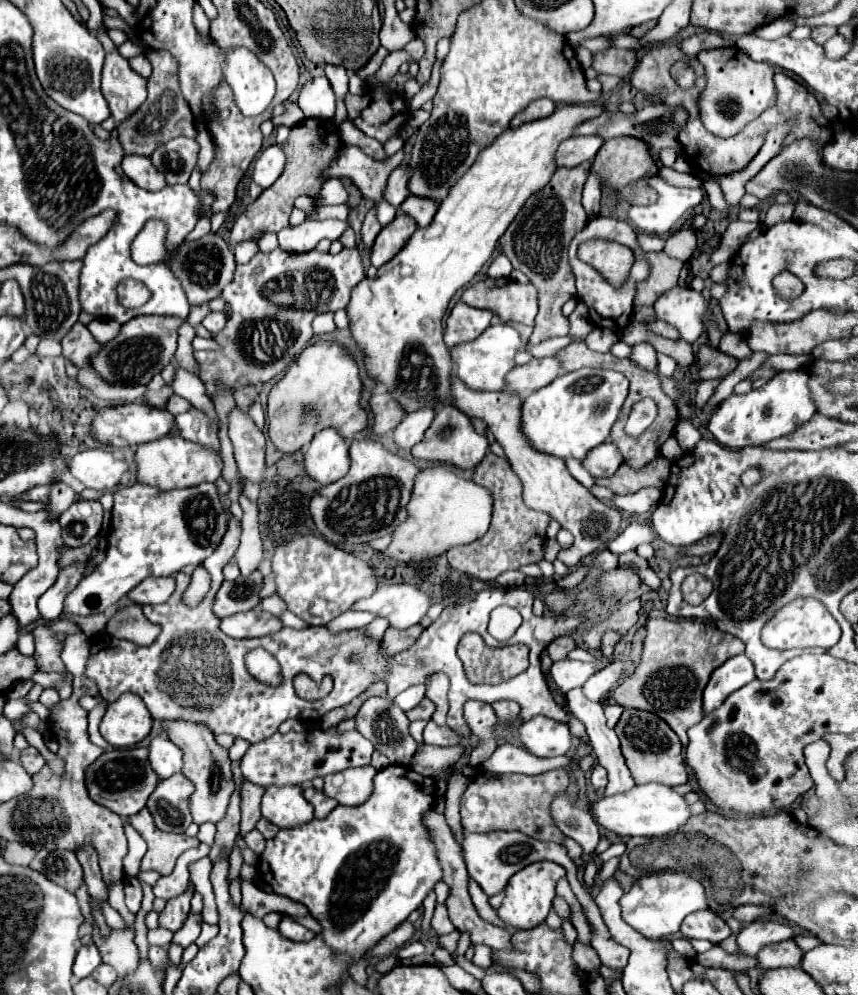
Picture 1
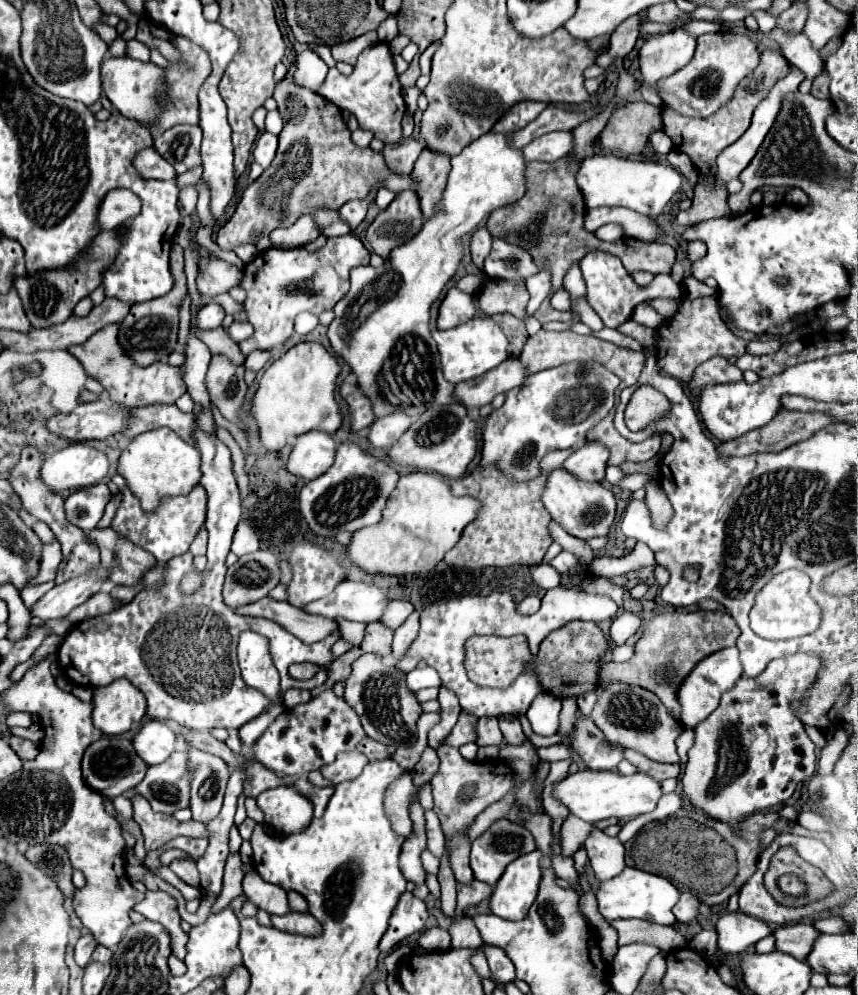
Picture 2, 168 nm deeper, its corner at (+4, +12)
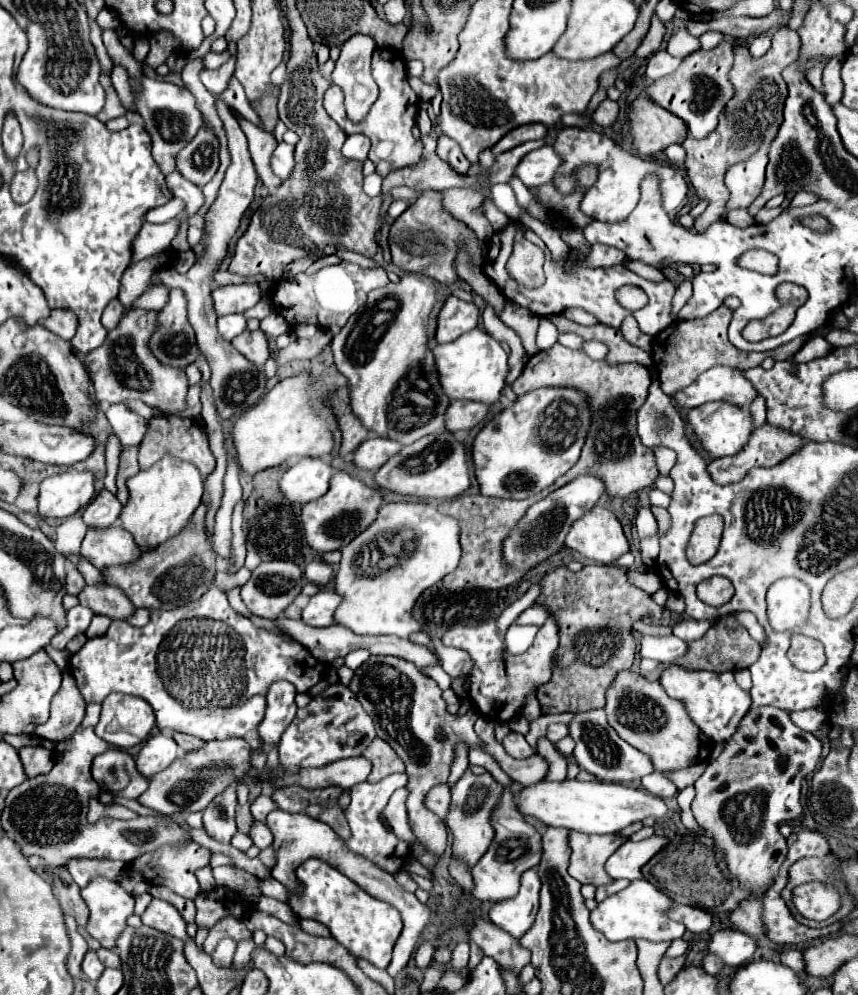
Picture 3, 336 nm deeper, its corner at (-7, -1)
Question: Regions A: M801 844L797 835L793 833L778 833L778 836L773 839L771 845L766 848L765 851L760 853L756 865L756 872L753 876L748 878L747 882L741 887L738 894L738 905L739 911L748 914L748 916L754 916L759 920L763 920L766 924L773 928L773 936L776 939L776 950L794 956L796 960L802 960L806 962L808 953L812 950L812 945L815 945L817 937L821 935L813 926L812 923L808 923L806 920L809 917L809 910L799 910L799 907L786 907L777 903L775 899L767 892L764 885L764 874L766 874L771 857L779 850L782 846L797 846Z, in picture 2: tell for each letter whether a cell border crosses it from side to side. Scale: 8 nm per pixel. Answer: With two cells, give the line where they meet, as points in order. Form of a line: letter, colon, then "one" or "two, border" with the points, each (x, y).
A: two, border (805, 921), (799, 920), (775, 927)

